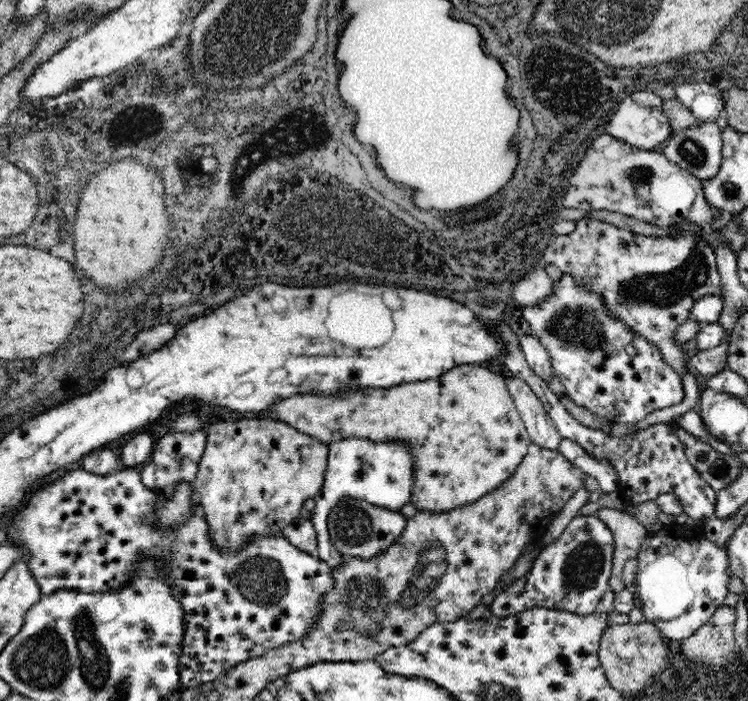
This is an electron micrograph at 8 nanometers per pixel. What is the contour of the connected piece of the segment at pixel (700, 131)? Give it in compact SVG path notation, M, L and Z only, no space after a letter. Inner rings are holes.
M702 122L682 134L672 134L662 154L700 180L710 180L722 164L722 130L714 122Z

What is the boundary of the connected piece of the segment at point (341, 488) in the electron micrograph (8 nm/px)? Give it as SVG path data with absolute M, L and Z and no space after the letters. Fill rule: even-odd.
M346 438L340 442L330 444L328 452L328 470L326 480L320 494L314 498L314 518L312 524L316 528L318 540L318 558L328 562L330 568L340 568L346 560L342 552L338 552L330 538L330 512L334 506L344 498L364 500L378 508L390 512L402 512L406 504L412 504L412 490L414 490L414 460L412 446L404 440L388 440L388 442L374 442L370 438Z

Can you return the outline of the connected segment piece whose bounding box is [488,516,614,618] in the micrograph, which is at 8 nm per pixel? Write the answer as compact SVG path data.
M578 516L572 520L562 538L550 548L542 546L540 556L534 560L532 572L516 580L496 600L488 602L498 618L508 618L534 608L564 610L572 614L594 614L602 596L610 590L614 560L614 536L598 516Z

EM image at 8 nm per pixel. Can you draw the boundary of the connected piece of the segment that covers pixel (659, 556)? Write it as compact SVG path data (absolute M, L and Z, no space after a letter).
M666 526L660 532L650 532L636 560L638 574L632 590L640 598L646 622L654 624L664 640L676 640L680 644L724 606L732 578L728 574L730 558L700 528Z

